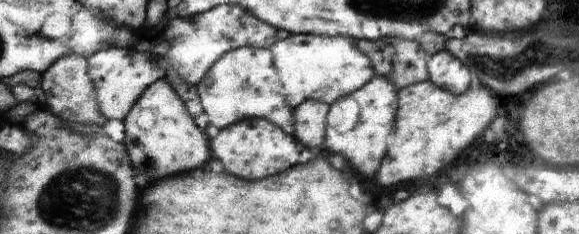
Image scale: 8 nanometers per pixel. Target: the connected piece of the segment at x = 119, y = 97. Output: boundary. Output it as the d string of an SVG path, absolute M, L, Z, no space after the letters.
M111 46L106 50L99 50L92 54L87 62L91 66L91 80L95 84L96 95L98 96L100 110L105 118L123 120L135 107L142 95L154 82L166 79L174 88L176 94L187 106L193 119L202 114L203 106L200 106L200 99L196 85L184 82L175 68L168 65L167 59L152 53L138 51L134 48L120 48Z

